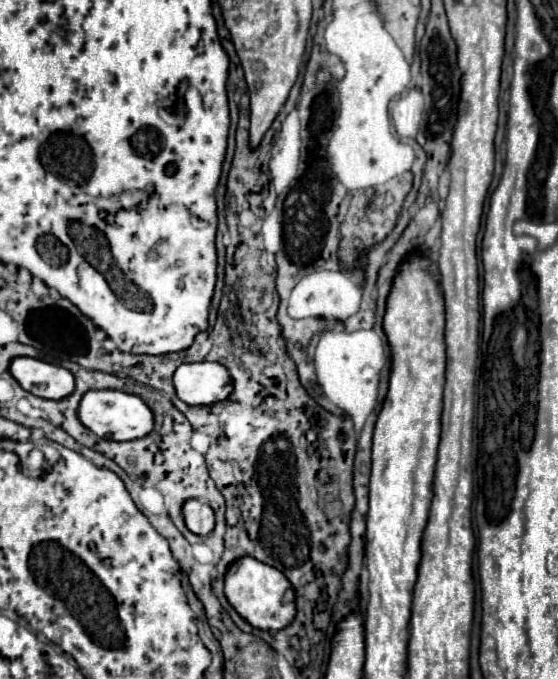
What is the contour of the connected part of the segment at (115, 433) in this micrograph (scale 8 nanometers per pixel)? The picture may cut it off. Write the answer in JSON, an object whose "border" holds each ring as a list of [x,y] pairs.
{"border":[[[111,389],[87,391],[85,397],[81,399],[81,405],[79,405],[79,419],[97,437],[113,439],[113,441],[141,439],[147,433],[151,433],[151,429],[155,425],[153,423],[153,413],[141,397],[129,395],[125,391],[111,391]]]}

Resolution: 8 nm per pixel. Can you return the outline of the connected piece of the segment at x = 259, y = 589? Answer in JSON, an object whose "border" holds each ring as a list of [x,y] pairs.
{"border":[[[243,557],[229,567],[225,575],[225,595],[235,611],[255,629],[279,631],[295,617],[295,591],[289,579],[275,567],[265,565],[253,557]]]}

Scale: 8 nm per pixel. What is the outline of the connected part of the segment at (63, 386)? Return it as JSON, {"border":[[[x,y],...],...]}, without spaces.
{"border":[[[17,357],[11,363],[11,375],[19,381],[19,385],[45,399],[63,399],[75,391],[73,373],[65,367],[33,359],[33,357]]]}

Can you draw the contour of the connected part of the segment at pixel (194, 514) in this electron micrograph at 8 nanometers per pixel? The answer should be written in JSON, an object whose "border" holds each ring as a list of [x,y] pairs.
{"border":[[[189,499],[183,505],[183,517],[185,517],[187,527],[195,535],[201,535],[201,537],[207,537],[213,531],[213,527],[215,527],[215,513],[213,513],[213,509],[209,505],[197,501],[197,499]]]}

